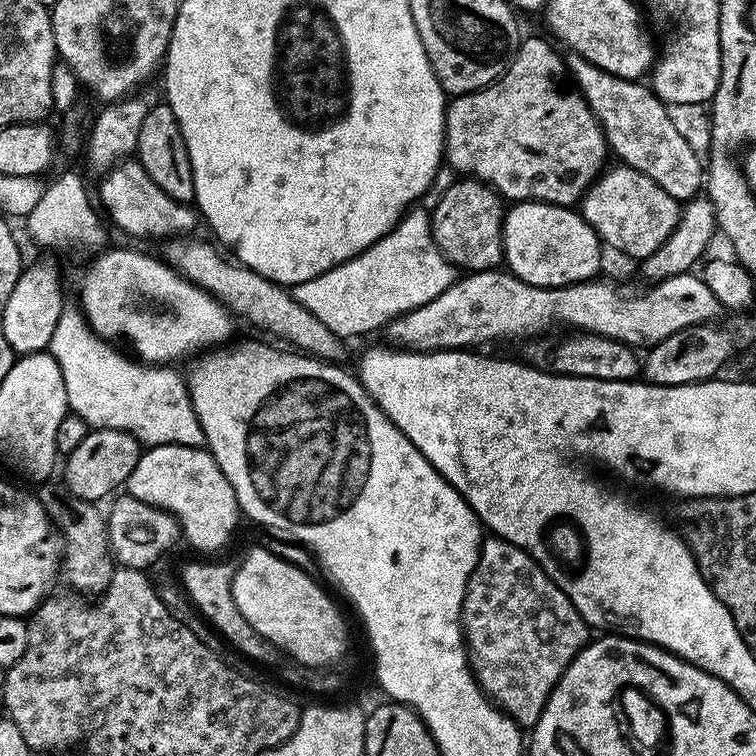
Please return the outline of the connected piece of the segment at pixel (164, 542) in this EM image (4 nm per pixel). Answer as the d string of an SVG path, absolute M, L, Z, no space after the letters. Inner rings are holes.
M127 494L120 495L111 501L112 509L107 509L106 512L108 546L112 559L121 568L151 569L150 566L155 560L162 559L176 543L181 543L180 524L172 517L171 512L165 509L138 502L138 498Z

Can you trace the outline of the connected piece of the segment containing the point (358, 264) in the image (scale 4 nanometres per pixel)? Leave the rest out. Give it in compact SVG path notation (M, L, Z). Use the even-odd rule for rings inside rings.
M413 206L404 213L404 217L398 221L393 228L381 238L381 240L374 242L374 246L370 246L362 254L358 254L354 258L350 258L346 263L339 264L330 270L326 270L322 274L318 274L318 278L310 278L306 282L295 285L295 287L291 289L291 294L293 298L299 302L299 304L306 306L306 310L310 310L310 314L314 314L314 318L318 318L318 322L323 322L323 324L325 324L328 329L335 334L335 336L349 338L348 336L364 336L367 334L367 332L374 331L375 328L383 329L386 322L391 320L392 317L401 316L401 314L404 312L414 310L418 306L422 306L426 302L430 302L434 298L438 298L438 294L442 294L442 290L449 288L450 285L457 280L457 278L457 269L446 257L442 255L442 253L440 253L438 246L434 242L434 238L432 237L432 222L430 219L429 209L423 206Z

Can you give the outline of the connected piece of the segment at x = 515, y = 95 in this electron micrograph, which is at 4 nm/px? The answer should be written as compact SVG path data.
M525 35L512 64L499 80L477 92L457 96L447 105L444 155L446 164L455 173L483 180L505 201L541 200L547 204L576 206L605 167L604 159L609 159L610 149L590 106L570 83L565 57L560 57L542 37Z

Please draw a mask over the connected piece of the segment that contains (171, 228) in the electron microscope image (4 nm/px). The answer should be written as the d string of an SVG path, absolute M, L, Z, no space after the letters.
M135 158L120 161L119 164L109 168L103 173L100 184L100 200L98 196L98 204L106 213L107 219L117 224L124 232L129 232L132 236L164 236L163 238L187 237L196 228L196 220L198 221L198 212L195 207L187 204L179 204L174 198L170 198L170 194L166 194L164 190L156 182L154 178L150 178L150 174L146 174L146 170L140 161Z

